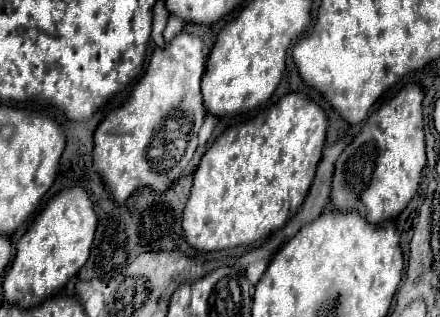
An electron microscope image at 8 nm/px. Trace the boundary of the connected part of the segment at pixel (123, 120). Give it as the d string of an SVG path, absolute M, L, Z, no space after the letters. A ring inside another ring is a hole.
M179 33L165 49L155 49L147 65L143 79L135 85L129 99L121 109L109 113L95 131L95 149L93 149L93 167L109 187L113 199L121 205L125 203L139 187L151 187L157 193L163 193L189 165L197 149L197 133L205 119L205 109L201 101L201 75L205 71L205 53L203 41L191 33ZM163 153L171 153L173 159L163 159Z

